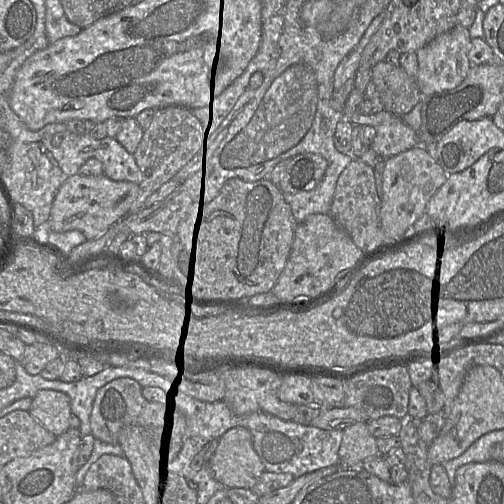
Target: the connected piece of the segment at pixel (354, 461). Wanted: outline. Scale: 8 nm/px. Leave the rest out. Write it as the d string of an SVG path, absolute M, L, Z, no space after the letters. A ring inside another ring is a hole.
M391 416L345 427L342 429L338 466L361 467L366 458L381 455L377 448L377 438L398 436L401 427L402 419Z

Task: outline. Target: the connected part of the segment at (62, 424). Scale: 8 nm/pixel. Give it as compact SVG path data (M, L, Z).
M39 390L32 398L28 412L55 436L60 436L71 428L71 400L64 392Z

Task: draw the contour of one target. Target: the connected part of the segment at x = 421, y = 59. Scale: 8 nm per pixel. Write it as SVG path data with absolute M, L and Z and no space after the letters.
M456 26L416 51L418 71L415 79L422 96L451 90L466 78L472 66L468 59L471 39L468 28Z

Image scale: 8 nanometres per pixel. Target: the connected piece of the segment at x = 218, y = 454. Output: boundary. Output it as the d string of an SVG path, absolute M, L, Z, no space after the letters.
M243 426L233 427L219 438L218 447L210 459L210 467L215 479L226 488L252 489L266 471L261 458L253 447L250 431Z

